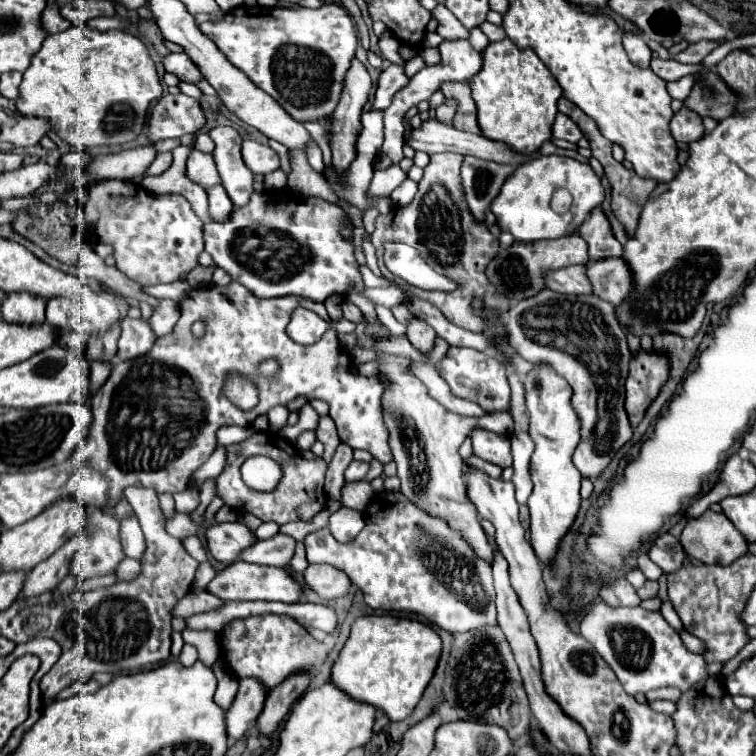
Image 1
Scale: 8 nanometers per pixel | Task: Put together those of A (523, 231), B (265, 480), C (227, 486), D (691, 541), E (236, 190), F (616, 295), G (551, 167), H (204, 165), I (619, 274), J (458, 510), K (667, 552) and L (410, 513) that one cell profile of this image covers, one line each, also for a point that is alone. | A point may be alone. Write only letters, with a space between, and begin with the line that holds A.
A G
B
C
D
E
F I
H
J
K
L

